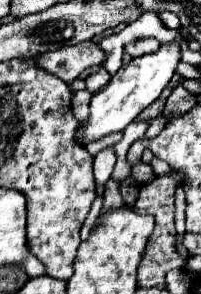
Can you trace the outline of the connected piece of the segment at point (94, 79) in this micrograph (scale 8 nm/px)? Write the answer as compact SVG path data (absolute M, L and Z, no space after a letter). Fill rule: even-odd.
M101 67L97 73L91 73L91 75L85 79L85 87L87 87L87 91L95 93L95 91L99 91L109 79L111 79L111 75L107 73L107 69Z

